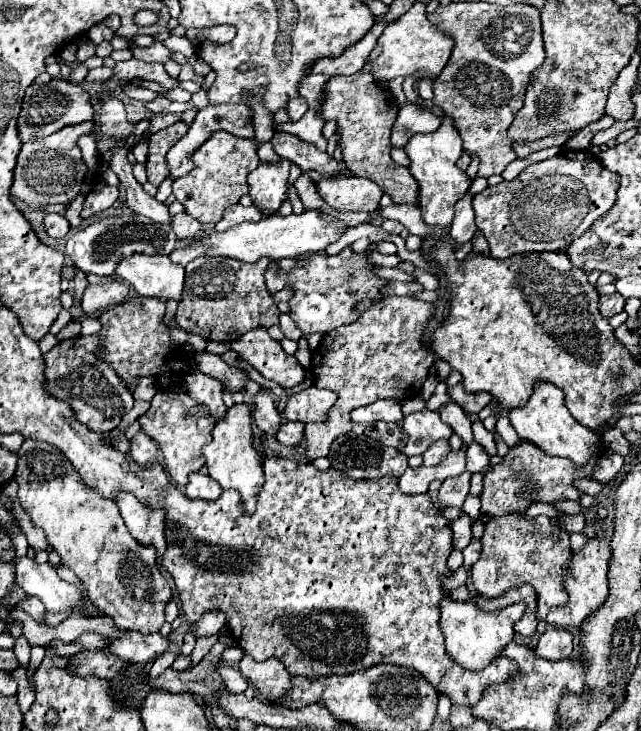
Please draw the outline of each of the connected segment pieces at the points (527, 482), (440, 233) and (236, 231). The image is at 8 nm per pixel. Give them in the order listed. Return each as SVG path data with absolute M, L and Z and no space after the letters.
M521 440L509 452L505 458L493 466L493 470L485 472L483 480L483 492L481 492L481 510L489 516L507 516L507 514L523 514L533 502L563 502L563 500L575 500L579 502L583 492L575 488L575 480L579 478L591 478L597 470L597 460L601 452L595 454L585 466L573 466L569 458L555 458L545 454L539 446L533 446L527 440Z
M443 114L441 126L435 132L413 134L409 138L409 142L405 144L405 154L411 160L409 172L413 174L413 178L419 184L419 206L423 212L423 220L431 226L439 226L439 228L435 228L435 234L427 236L427 238L433 238L433 240L445 238L449 234L449 230L445 226L449 226L453 220L453 206L461 198L461 194L465 194L471 186L471 180L465 176L465 172L461 172L455 166L455 162L463 154L463 142L461 142L459 130L455 128L453 120Z
M305 210L303 214L291 214L287 218L273 214L261 218L255 224L241 224L225 232L211 232L209 236L205 236L205 240L211 244L211 250L207 254L229 256L237 260L241 258L241 262L257 262L263 256L279 260L279 258L297 258L309 252L321 252L329 244L337 242L345 230L347 224L339 220L335 214L325 214L321 210Z

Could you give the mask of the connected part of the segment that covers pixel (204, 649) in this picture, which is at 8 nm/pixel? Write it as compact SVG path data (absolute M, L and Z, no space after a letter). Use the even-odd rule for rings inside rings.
M225 626L221 632L216 635L209 637L199 638L196 642L196 645L191 653L192 666L198 664L209 652L212 646L218 642L219 637L223 633L229 633L228 627ZM224 631L224 632L223 632Z

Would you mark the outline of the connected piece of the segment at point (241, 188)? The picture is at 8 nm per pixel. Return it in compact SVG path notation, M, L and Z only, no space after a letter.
M215 132L195 154L193 154L195 168L173 182L173 194L179 202L183 202L189 216L197 218L201 224L217 224L223 218L225 208L239 202L243 194L249 192L247 174L259 164L257 144L255 140L237 138L229 132Z

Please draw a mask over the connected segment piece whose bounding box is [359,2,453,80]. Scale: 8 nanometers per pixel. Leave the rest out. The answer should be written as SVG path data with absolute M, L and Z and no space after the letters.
M415 2L411 6L409 12L405 12L401 18L393 20L383 34L379 36L375 48L369 54L369 60L365 62L365 66L359 70L359 74L373 74L373 78L397 78L397 76L409 76L413 72L419 72L419 76L437 76L447 60L449 60L449 52L451 52L453 40L445 34L441 34L441 30L437 30L427 18L425 18L425 6L423 2Z

